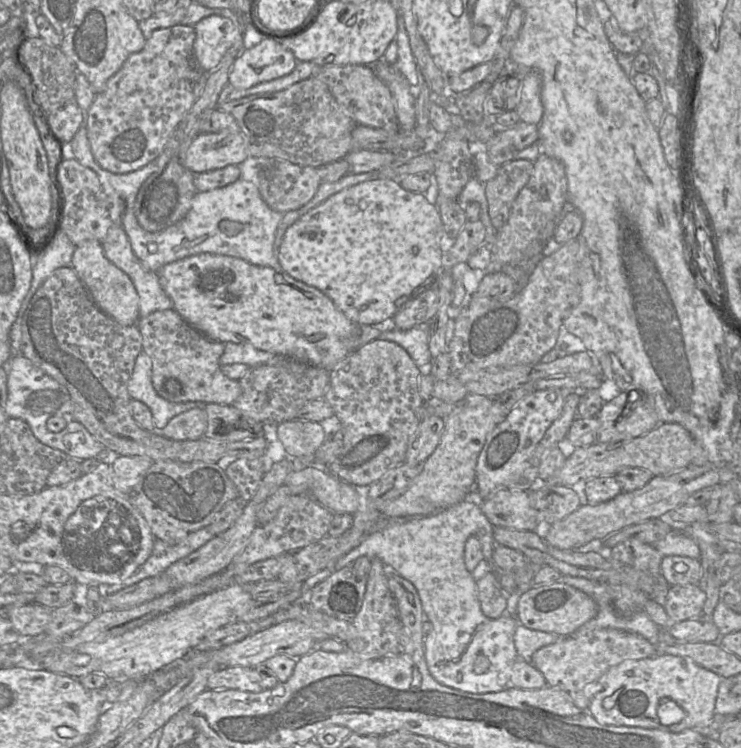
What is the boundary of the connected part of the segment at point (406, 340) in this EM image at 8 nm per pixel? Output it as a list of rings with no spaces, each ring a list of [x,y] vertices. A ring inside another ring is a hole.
[[[427,323],[408,330],[394,329],[381,331],[378,339],[388,340],[402,346],[418,366],[421,374],[430,373],[431,353],[429,351],[429,331]]]

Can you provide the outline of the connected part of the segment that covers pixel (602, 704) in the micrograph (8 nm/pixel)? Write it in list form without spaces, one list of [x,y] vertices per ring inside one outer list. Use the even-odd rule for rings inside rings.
[[[658,654],[640,660],[626,660],[609,668],[594,684],[593,697],[587,711],[603,725],[651,728],[668,732],[707,729],[716,714],[715,704],[721,679],[718,674],[701,667],[690,657]],[[663,699],[671,699],[684,709],[686,716],[681,722],[670,726],[661,724],[657,710]]]

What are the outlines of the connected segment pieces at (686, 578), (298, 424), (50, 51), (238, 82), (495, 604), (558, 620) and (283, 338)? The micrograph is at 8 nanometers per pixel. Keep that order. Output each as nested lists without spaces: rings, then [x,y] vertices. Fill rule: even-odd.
[[[664,556],[661,571],[670,586],[698,585],[702,578],[700,560],[685,556]]]
[[[291,420],[279,423],[277,437],[287,456],[300,465],[312,464],[314,454],[325,441],[325,433],[318,422]]]
[[[40,36],[26,38],[18,48],[17,59],[31,76],[34,101],[45,115],[75,101],[75,83],[79,71],[59,47],[48,44]]]
[[[262,37],[258,44],[241,51],[231,67],[228,81],[235,89],[248,89],[288,75],[297,62],[292,51],[284,48],[280,41]]]
[[[490,571],[476,584],[483,614],[490,619],[502,616],[506,612],[507,594],[501,589],[497,574]]]
[[[561,581],[534,586],[519,599],[517,621],[528,629],[568,636],[597,614],[596,602],[583,591]]]
[[[200,253],[188,256],[177,261],[164,265],[158,272],[158,276],[165,293],[173,302],[173,309],[191,326],[196,328],[208,338],[220,341],[222,343],[232,342],[236,344],[251,344],[259,350],[293,357],[304,361],[311,365],[322,367],[331,371],[341,360],[343,360],[351,352],[357,348],[357,337],[359,335],[360,326],[349,320],[333,303],[333,301],[323,292],[315,287],[309,286],[298,281],[288,275],[286,272],[277,272],[270,267],[260,267],[248,263],[247,261],[224,255],[216,255],[209,253]]]

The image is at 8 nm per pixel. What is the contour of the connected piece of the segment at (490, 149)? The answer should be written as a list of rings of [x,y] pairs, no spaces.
[[[519,121],[514,126],[509,128],[497,128],[494,136],[486,143],[486,148],[490,160],[497,166],[501,166],[506,162],[515,159],[515,155],[524,148],[538,142],[538,125],[528,124]]]

